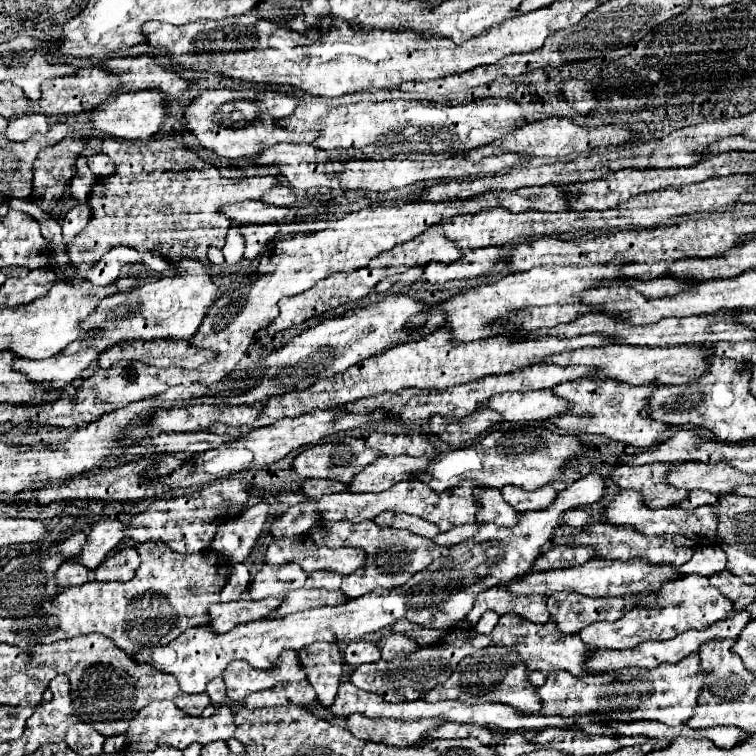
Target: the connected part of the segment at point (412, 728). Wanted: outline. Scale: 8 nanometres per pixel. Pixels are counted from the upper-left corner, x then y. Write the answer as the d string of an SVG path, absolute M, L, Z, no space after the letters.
M353 714L347 728L361 740L381 742L387 746L417 746L421 744L425 730L439 724L443 722L433 722L433 718L421 722L397 722L395 718L361 718L361 714Z

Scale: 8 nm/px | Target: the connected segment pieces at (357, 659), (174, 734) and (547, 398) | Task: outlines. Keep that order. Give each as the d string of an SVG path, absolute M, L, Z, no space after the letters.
M349 642L349 646L345 648L345 662L349 666L361 666L361 664L369 664L369 662L377 662L381 658L379 648L375 646L375 642Z
M161 700L161 702L151 702L137 712L137 716L131 720L129 730L125 732L125 738L127 738L127 750L153 752L157 746L173 746L177 750L185 750L193 742L205 746L215 740L229 740L233 732L235 732L235 724L229 706L217 706L215 714L209 718L195 718L177 710L175 702Z
M533 390L533 392L505 392L481 402L481 408L491 408L501 414L505 422L523 422L523 420L545 420L565 410L551 390Z

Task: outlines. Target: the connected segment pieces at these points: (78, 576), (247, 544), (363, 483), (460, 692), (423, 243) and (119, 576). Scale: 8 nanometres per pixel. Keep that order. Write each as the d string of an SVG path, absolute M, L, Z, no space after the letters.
M67 560L59 566L59 570L55 572L55 580L59 588L67 588L67 586L81 586L89 580L87 576L89 572L85 570L85 566L77 566L77 562Z
M261 502L261 506L251 506L249 510L243 510L239 516L227 520L217 528L209 548L223 554L231 562L243 562L255 546L259 534L263 532L269 514L269 502Z
M379 456L371 462L365 470L361 470L353 482L349 484L347 492L383 492L389 490L393 484L407 480L411 470L423 470L429 464L429 458L409 458L409 456L395 456L385 458Z
M491 646L481 650L481 654L473 654L461 660L459 668L451 674L451 678L435 686L425 694L427 702L441 702L441 700L459 700L459 702L501 702L513 706L515 710L523 712L537 712L541 708L541 700L537 698L537 688L527 682L527 670L517 658L517 652L505 650L503 646Z
M431 226L425 234L421 234L419 238L419 246L421 246L421 252L423 252L423 260L429 262L429 260L439 260L439 262L455 262L457 258L463 256L463 250L457 250L453 246L453 242L449 242L445 238L445 234L441 234L441 230L437 230L437 226Z
M125 546L119 552L113 552L101 566L95 570L95 580L101 582L129 582L139 568L139 554L133 546Z

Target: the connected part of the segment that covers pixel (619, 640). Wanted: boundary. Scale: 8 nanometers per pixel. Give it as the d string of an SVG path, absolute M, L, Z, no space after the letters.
M689 574L675 582L667 582L659 592L647 594L629 614L625 614L625 618L617 622L595 622L593 626L587 626L585 630L581 630L579 638L589 646L627 650L647 640L671 640L687 630L709 628L729 612L733 612L733 604L721 598L721 592L713 590L705 576Z

